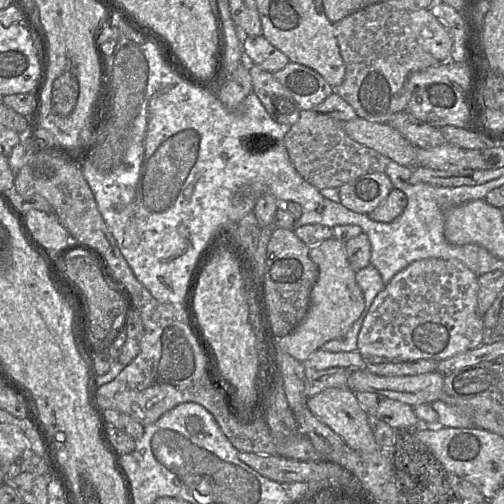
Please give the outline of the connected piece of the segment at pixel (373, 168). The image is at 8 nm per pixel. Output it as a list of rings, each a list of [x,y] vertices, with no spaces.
[[[301,110],[299,120],[286,133],[283,143],[296,171],[305,181],[318,190],[324,188],[338,189],[340,186],[364,174],[384,173],[391,160],[387,156],[350,138],[340,126],[338,120],[315,110]]]

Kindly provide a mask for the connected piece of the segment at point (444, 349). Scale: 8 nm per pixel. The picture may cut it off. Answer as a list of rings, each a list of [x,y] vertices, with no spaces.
[[[427,258],[414,261],[396,273],[374,298],[357,337],[357,351],[362,355],[400,361],[450,358],[485,342],[487,332],[477,303],[479,276],[456,259]]]

